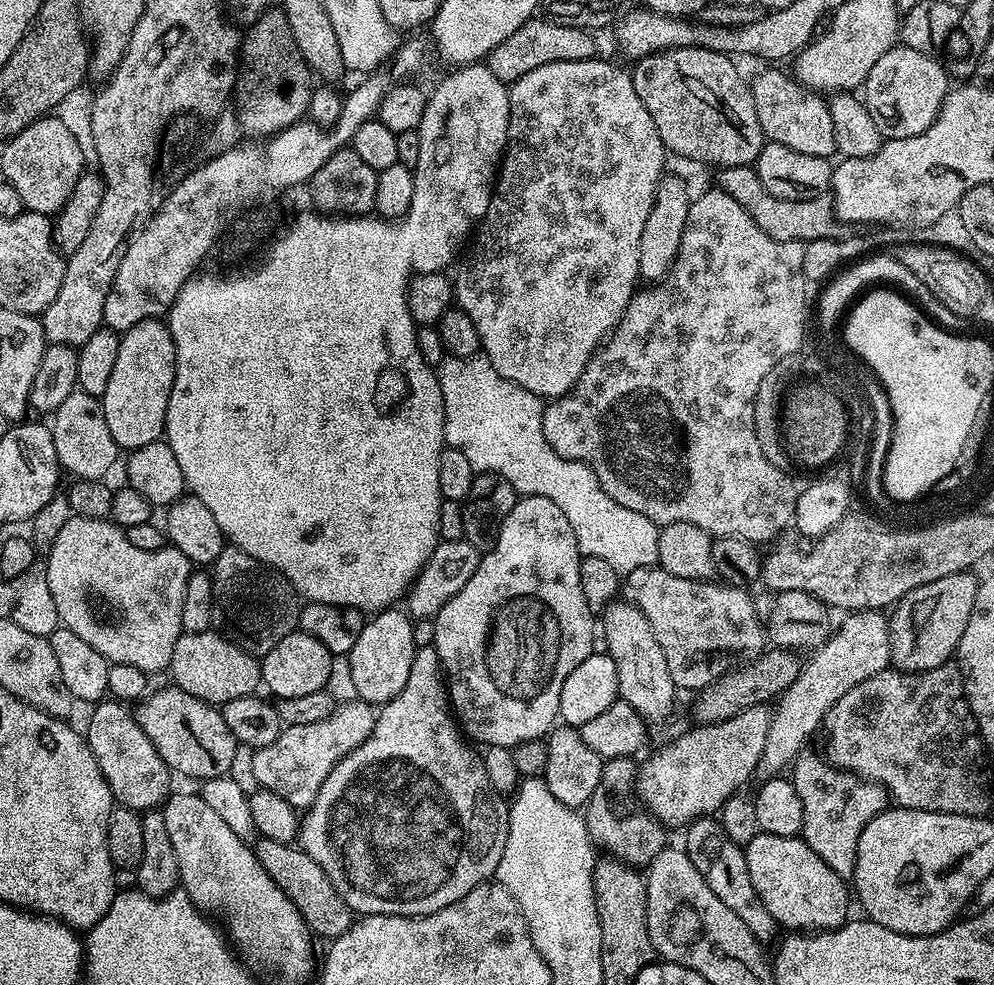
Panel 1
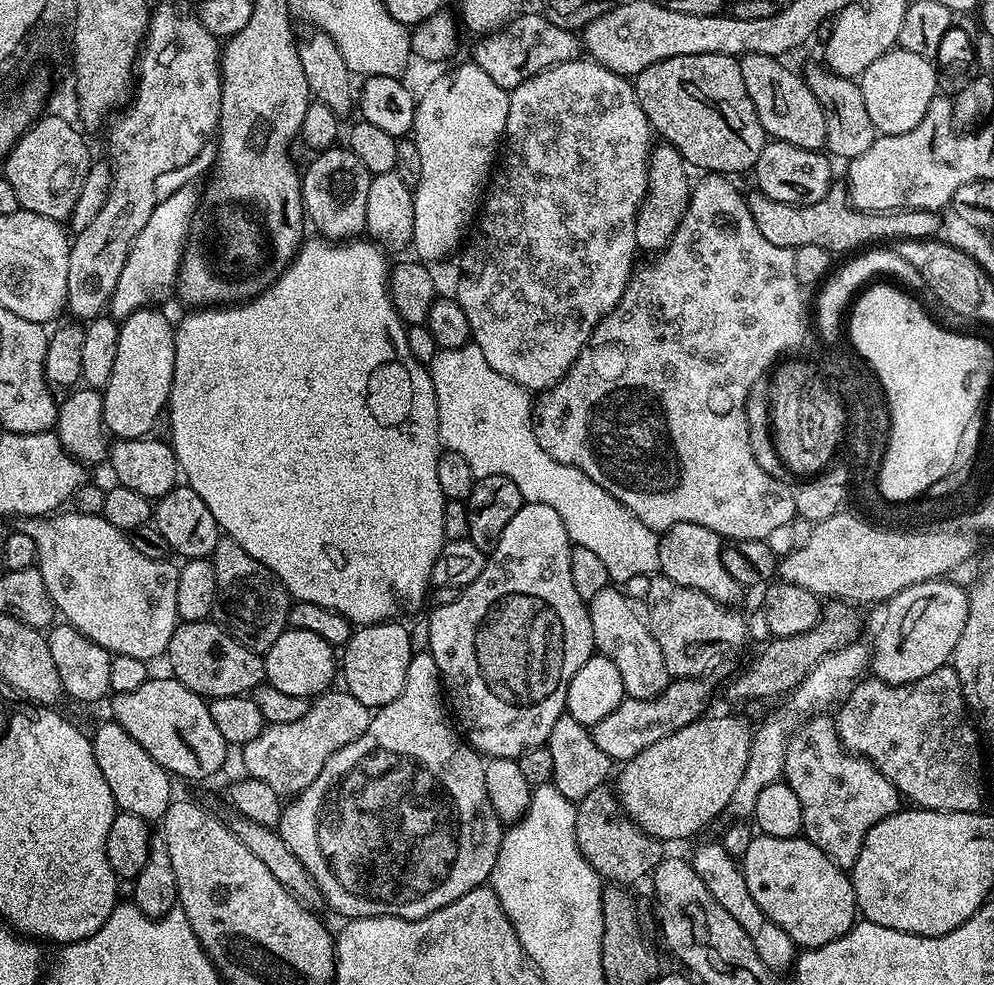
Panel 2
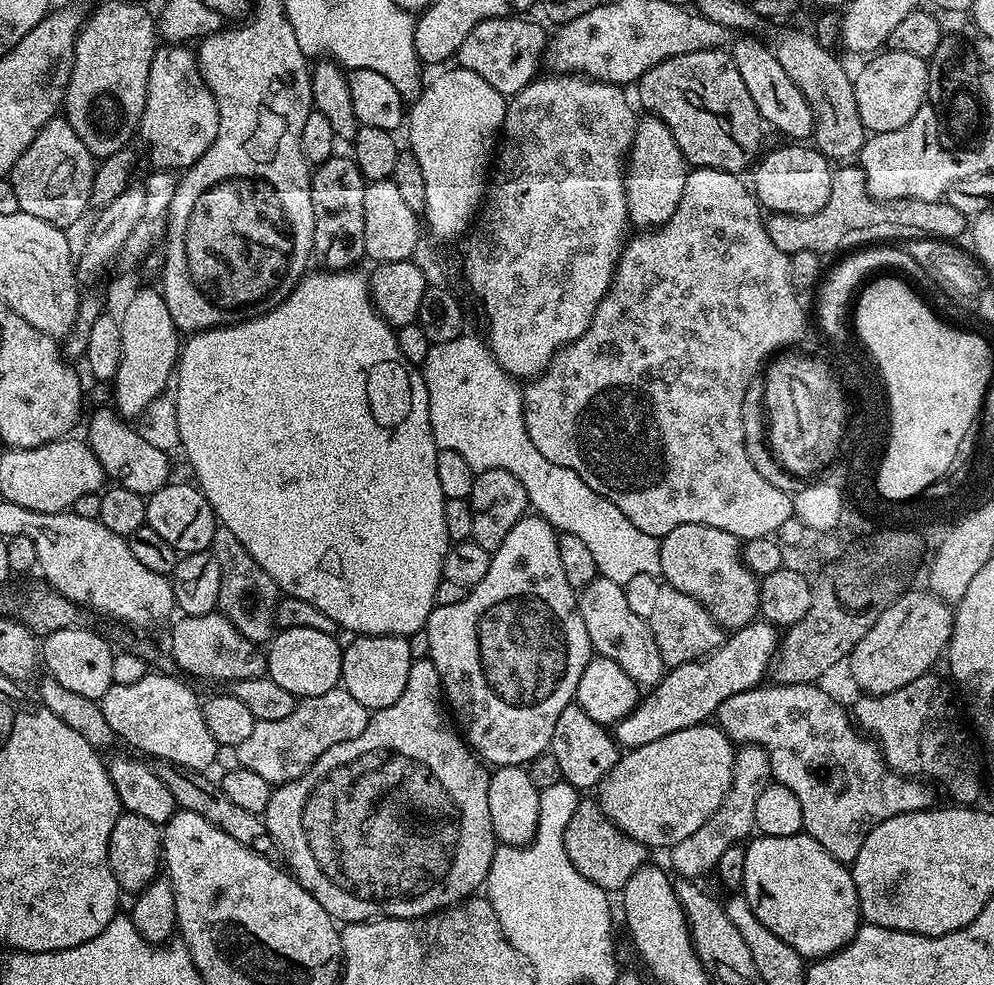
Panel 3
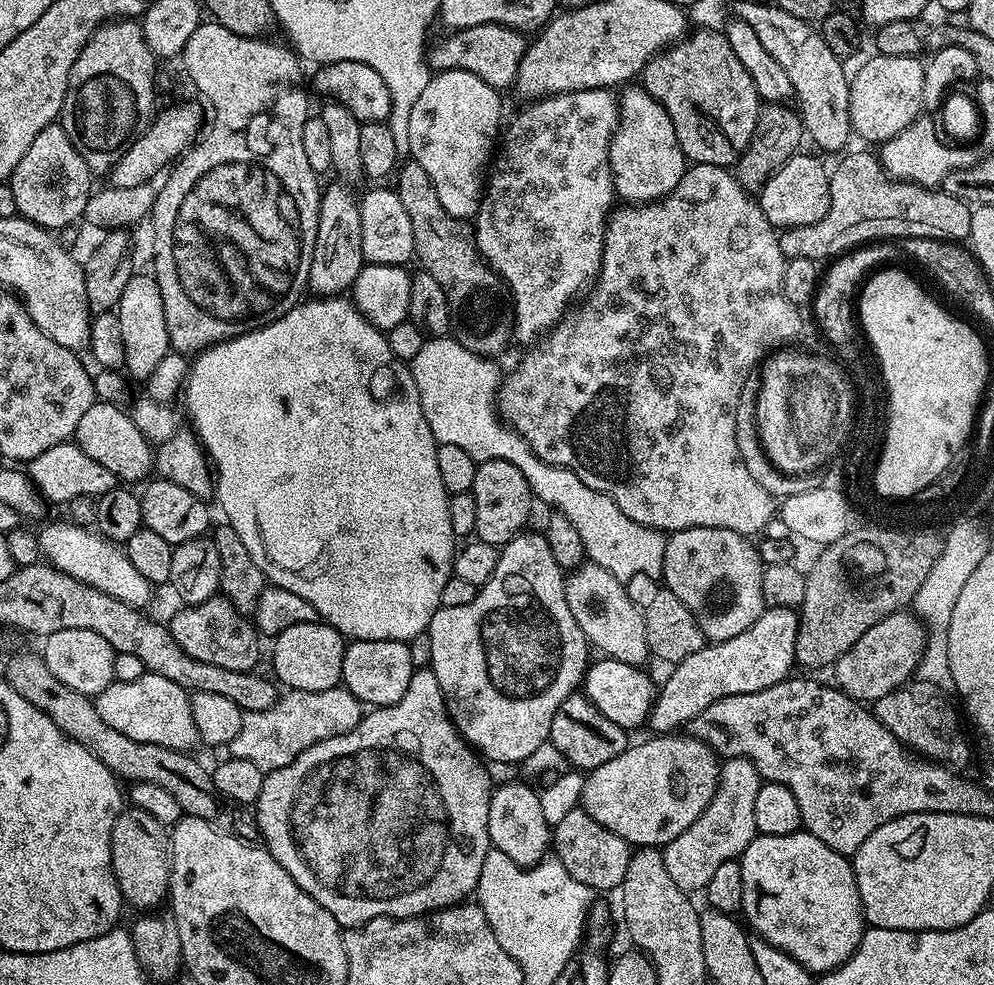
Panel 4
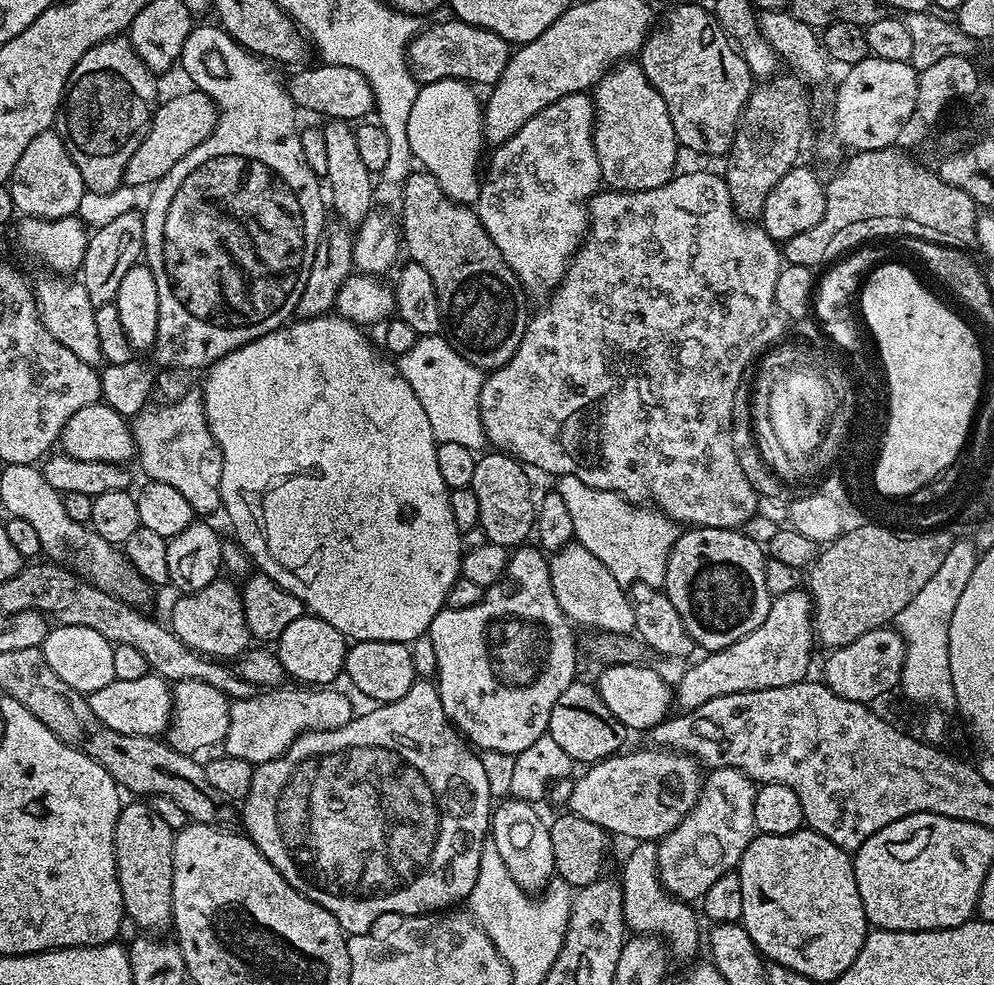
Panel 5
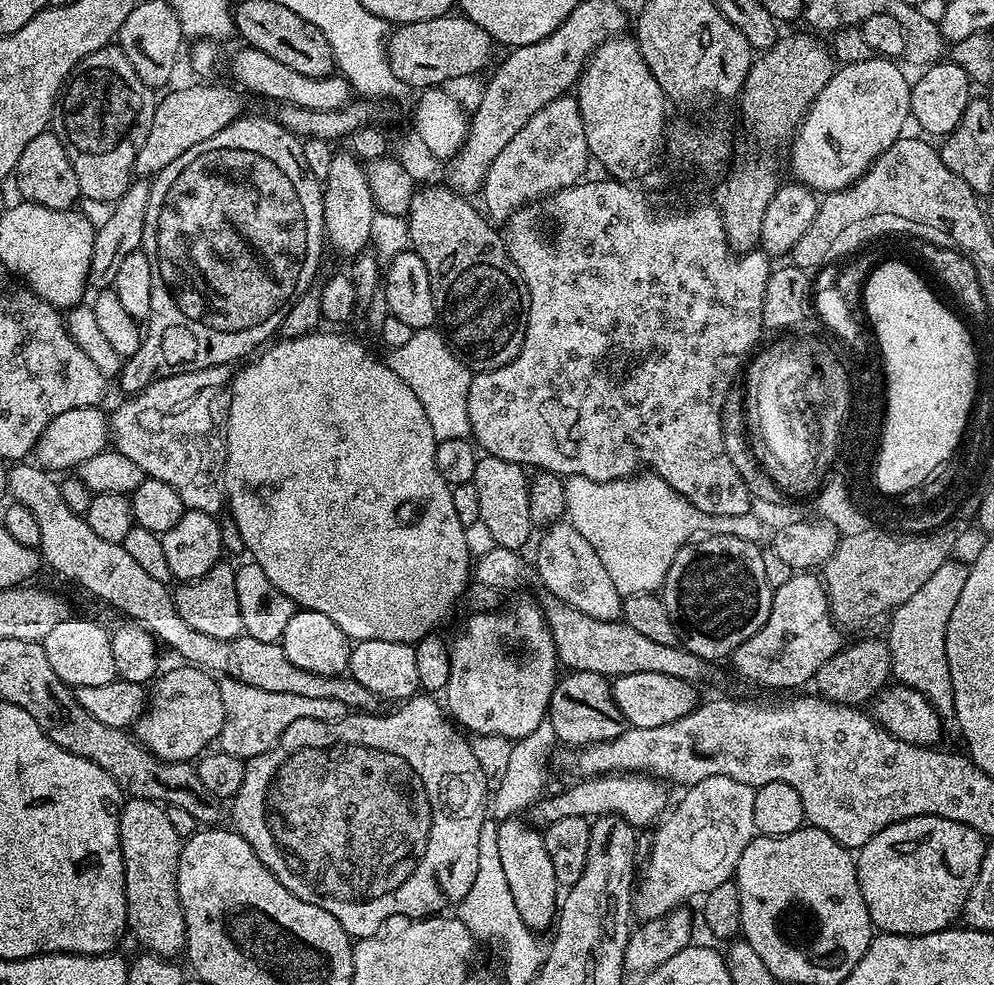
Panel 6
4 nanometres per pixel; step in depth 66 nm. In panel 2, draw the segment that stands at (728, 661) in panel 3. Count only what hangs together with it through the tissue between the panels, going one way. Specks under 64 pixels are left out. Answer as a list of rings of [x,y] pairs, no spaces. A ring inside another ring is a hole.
[[[676,678],[668,683],[666,690],[649,700],[633,700],[626,698],[618,706],[618,710],[610,710],[602,722],[591,725],[590,731],[594,742],[614,762],[623,762],[642,754],[646,746],[654,746],[658,738],[666,738],[682,726],[690,726],[690,722],[705,715],[708,704],[708,688],[700,678]]]

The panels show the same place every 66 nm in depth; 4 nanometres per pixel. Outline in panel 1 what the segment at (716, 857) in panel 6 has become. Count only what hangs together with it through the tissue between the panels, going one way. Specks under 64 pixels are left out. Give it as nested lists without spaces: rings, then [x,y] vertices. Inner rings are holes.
[[[869,610],[867,612],[853,612],[845,615],[845,620],[839,621],[838,627],[829,635],[828,641],[818,649],[815,649],[800,665],[798,678],[781,695],[772,708],[772,721],[770,722],[770,734],[766,734],[766,746],[762,749],[762,758],[760,759],[759,775],[764,778],[776,778],[781,775],[780,772],[789,767],[795,761],[796,757],[805,751],[804,743],[812,735],[821,731],[824,723],[824,715],[830,711],[854,686],[866,682],[866,678],[874,678],[874,674],[885,671],[892,664],[892,635],[888,629],[889,617],[880,610]]]

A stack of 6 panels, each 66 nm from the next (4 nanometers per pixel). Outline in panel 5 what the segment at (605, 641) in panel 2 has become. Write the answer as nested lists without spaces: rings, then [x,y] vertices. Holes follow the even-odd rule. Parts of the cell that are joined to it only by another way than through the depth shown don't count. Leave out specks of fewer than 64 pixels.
[[[575,542],[562,546],[551,553],[548,569],[554,598],[558,598],[558,606],[562,606],[573,625],[580,627],[581,624],[596,632],[613,632],[619,636],[635,633],[634,610],[625,585],[619,584],[614,574],[610,574],[610,570],[586,550],[586,546]]]

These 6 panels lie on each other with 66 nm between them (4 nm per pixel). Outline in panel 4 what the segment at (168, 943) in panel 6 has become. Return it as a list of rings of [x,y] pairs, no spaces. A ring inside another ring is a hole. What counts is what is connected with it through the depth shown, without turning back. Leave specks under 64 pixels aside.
[[[128,806],[114,822],[110,858],[114,878],[118,882],[121,901],[136,910],[152,910],[165,903],[169,895],[168,884],[172,880],[170,832],[165,824],[157,822],[146,810]]]

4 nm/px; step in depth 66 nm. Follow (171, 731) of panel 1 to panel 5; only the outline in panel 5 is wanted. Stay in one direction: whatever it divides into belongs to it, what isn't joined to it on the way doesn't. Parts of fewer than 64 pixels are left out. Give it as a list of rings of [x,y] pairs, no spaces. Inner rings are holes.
[[[155,674],[112,680],[110,686],[102,686],[102,690],[87,693],[87,698],[95,716],[101,722],[106,722],[110,730],[118,730],[118,734],[159,737],[167,733],[172,723],[172,689],[169,681]]]

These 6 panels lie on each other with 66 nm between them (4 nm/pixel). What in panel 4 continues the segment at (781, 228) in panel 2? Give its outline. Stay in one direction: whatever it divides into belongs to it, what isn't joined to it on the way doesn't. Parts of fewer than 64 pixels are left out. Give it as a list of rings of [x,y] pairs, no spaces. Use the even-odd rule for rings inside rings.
[[[852,152],[841,155],[836,169],[831,169],[830,182],[830,210],[814,226],[794,226],[783,229],[779,233],[780,249],[785,261],[794,258],[810,258],[817,262],[831,261],[845,253],[867,245],[869,242],[880,242],[885,238],[914,238],[938,239],[946,241],[964,242],[970,234],[970,218],[972,208],[965,201],[946,194],[939,187],[923,188],[921,184],[914,184],[907,180],[893,180],[881,166],[879,159],[868,152]]]

